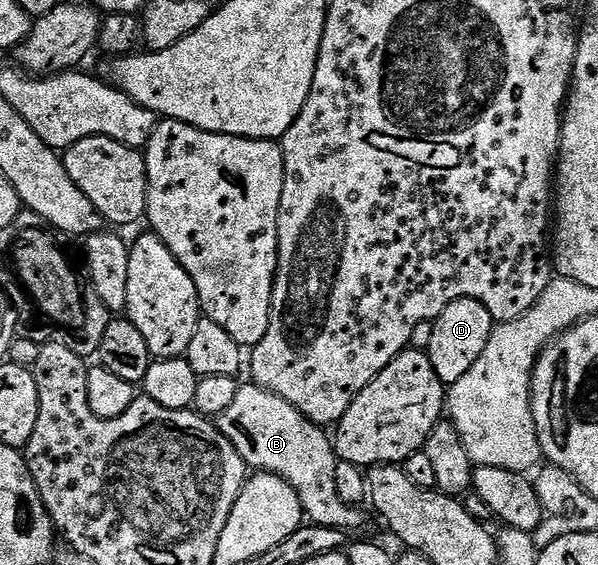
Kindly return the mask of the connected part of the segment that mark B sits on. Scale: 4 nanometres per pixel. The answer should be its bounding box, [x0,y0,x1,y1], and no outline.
[215,382,366,533]

